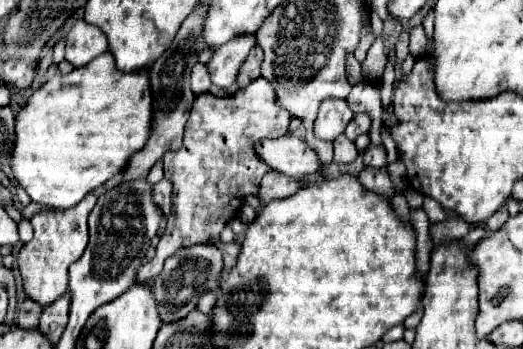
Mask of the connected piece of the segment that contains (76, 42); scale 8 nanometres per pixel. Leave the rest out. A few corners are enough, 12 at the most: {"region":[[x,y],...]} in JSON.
{"region":[[76,20],[66,36],[66,60],[84,66],[108,50],[104,32]]}

